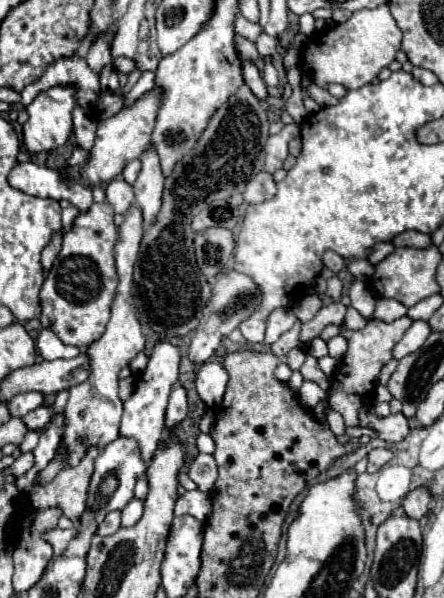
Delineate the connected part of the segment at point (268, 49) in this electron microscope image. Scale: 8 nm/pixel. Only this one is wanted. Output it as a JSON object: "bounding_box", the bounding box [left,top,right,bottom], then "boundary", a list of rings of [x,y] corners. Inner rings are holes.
{"bounding_box":[256,34,276,56],"boundary":[[[260,34],[258,40],[256,40],[256,46],[258,46],[258,52],[260,56],[272,56],[276,52],[276,38],[268,36],[268,34]]]}

